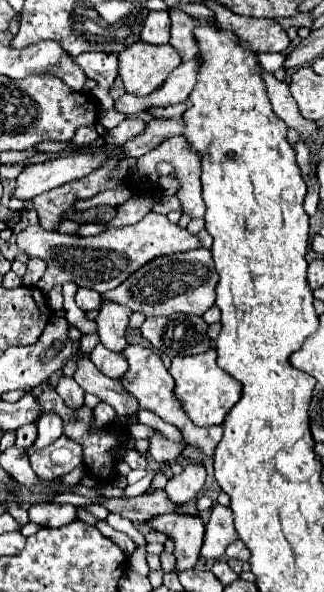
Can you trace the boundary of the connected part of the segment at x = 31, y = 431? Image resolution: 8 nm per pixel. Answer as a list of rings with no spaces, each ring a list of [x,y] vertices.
[[[30,423],[30,425],[24,425],[16,431],[16,447],[18,449],[26,449],[26,445],[30,447],[34,443],[34,437],[36,437],[36,423]]]

